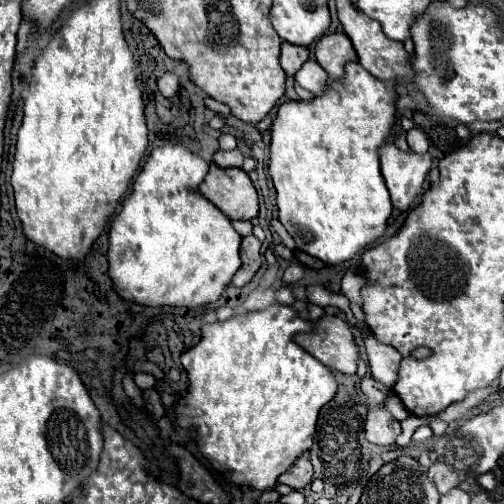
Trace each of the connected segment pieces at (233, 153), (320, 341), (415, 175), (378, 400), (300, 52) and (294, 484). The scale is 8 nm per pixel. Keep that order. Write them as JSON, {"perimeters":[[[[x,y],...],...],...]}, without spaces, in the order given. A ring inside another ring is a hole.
{"perimeters":[[[[236,148],[236,150],[230,150],[230,152],[222,152],[222,150],[216,150],[214,156],[212,156],[212,162],[218,164],[220,168],[240,168],[242,166],[242,152]]],[[[322,316],[312,324],[314,330],[296,334],[294,342],[324,366],[336,368],[344,374],[356,374],[358,346],[348,324],[338,316]]],[[[386,142],[380,148],[380,172],[394,208],[406,210],[410,206],[410,202],[422,192],[422,184],[430,166],[430,154],[402,152],[392,142]]],[[[364,376],[362,378],[362,392],[368,398],[368,406],[378,406],[384,402],[384,398],[388,396],[390,390],[382,382],[374,380],[372,376]]],[[[282,42],[282,50],[280,50],[280,66],[284,68],[284,72],[288,76],[294,76],[300,70],[300,64],[304,64],[310,56],[310,50],[306,46],[296,46],[296,44],[288,44]]],[[[300,456],[294,462],[294,466],[278,478],[278,482],[286,484],[294,490],[302,490],[304,486],[308,486],[312,482],[312,464],[310,464],[310,460],[306,456]]]]}

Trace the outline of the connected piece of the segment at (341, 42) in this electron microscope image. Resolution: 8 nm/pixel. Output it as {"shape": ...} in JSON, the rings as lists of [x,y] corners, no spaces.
{"shape":[[[324,34],[316,44],[316,60],[328,72],[330,80],[340,78],[344,74],[344,64],[356,60],[356,52],[346,34]]]}

